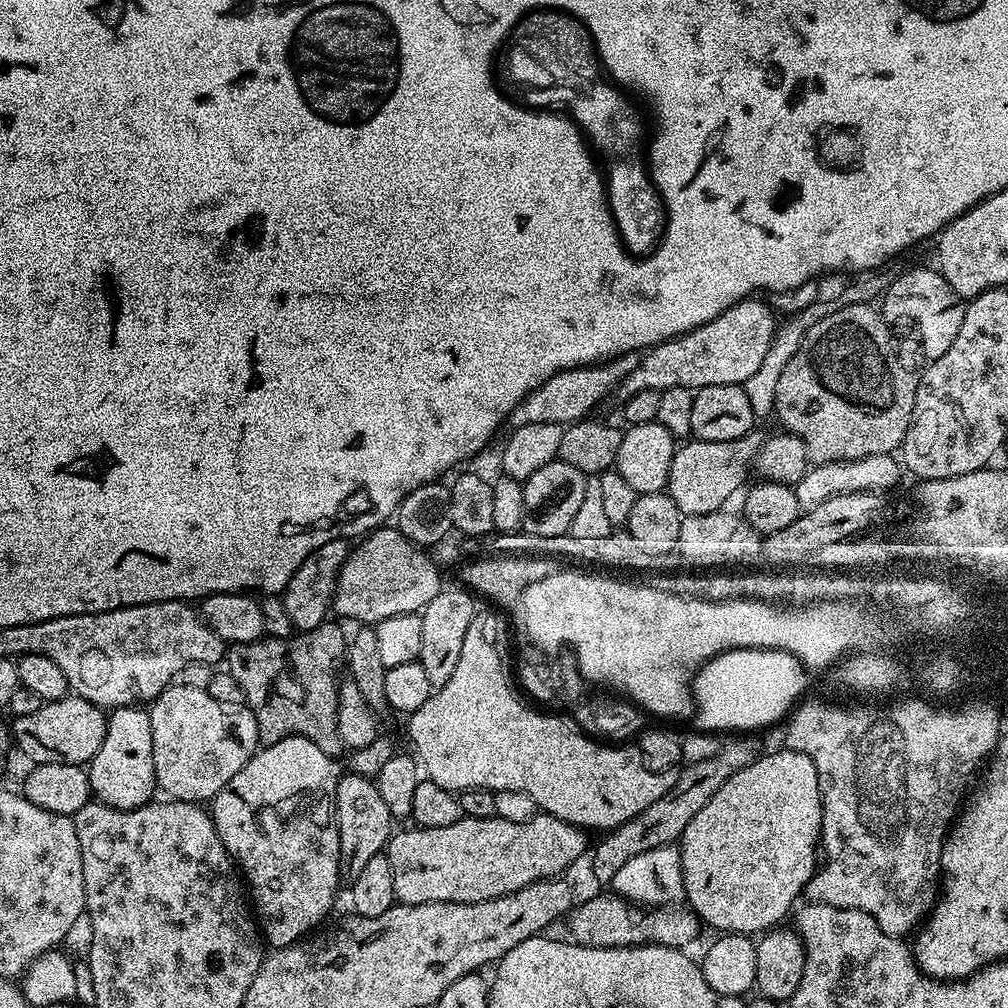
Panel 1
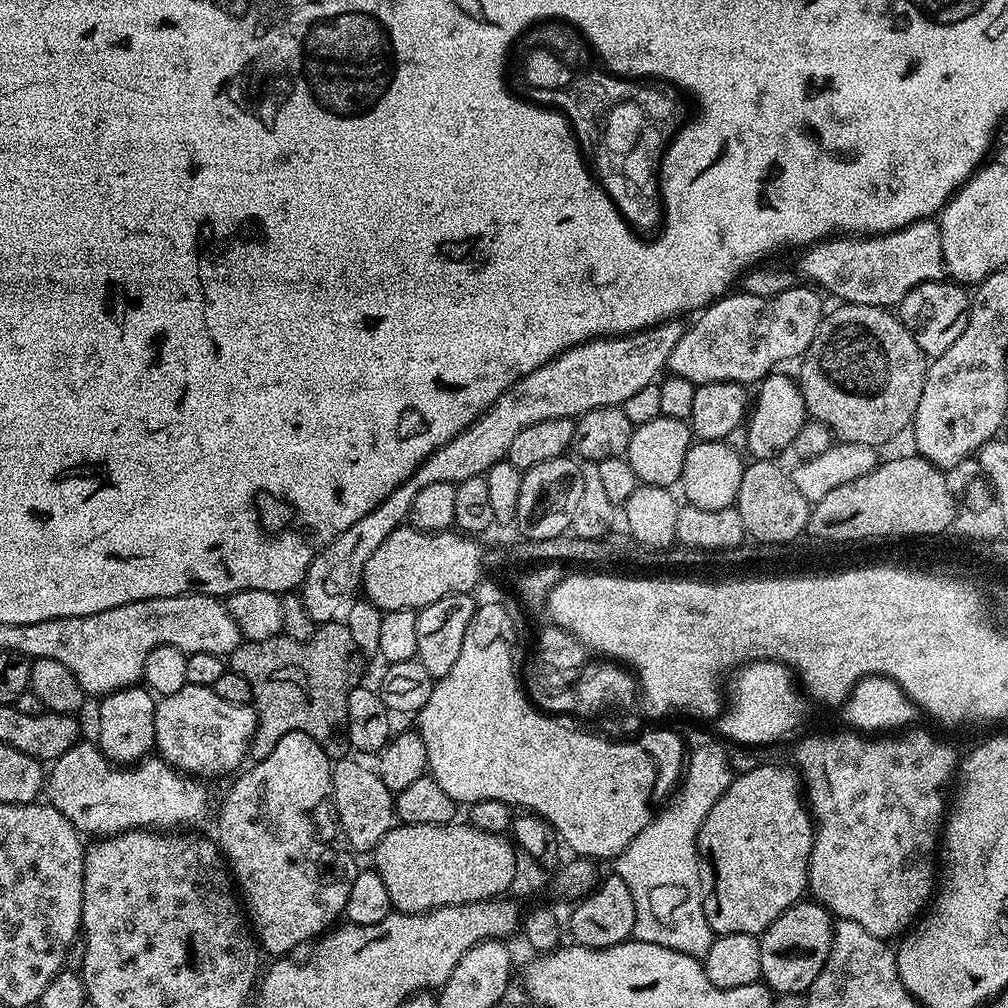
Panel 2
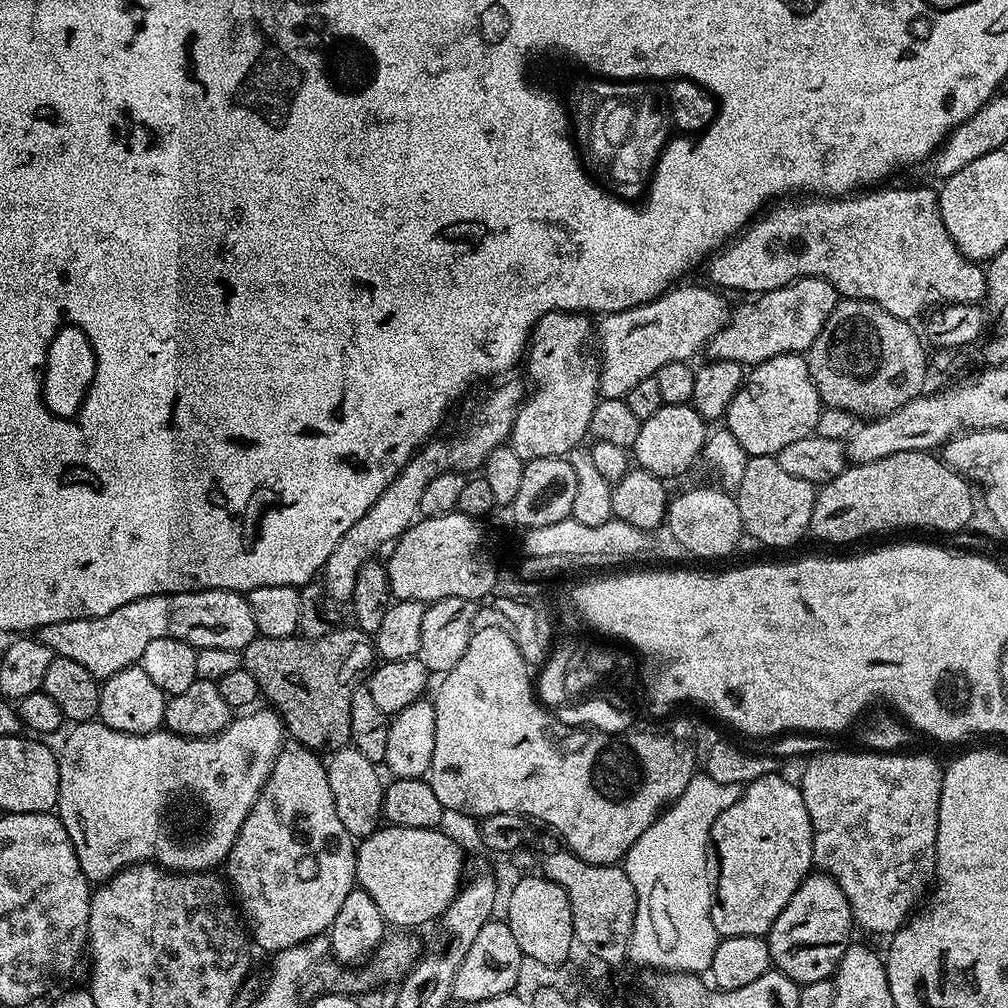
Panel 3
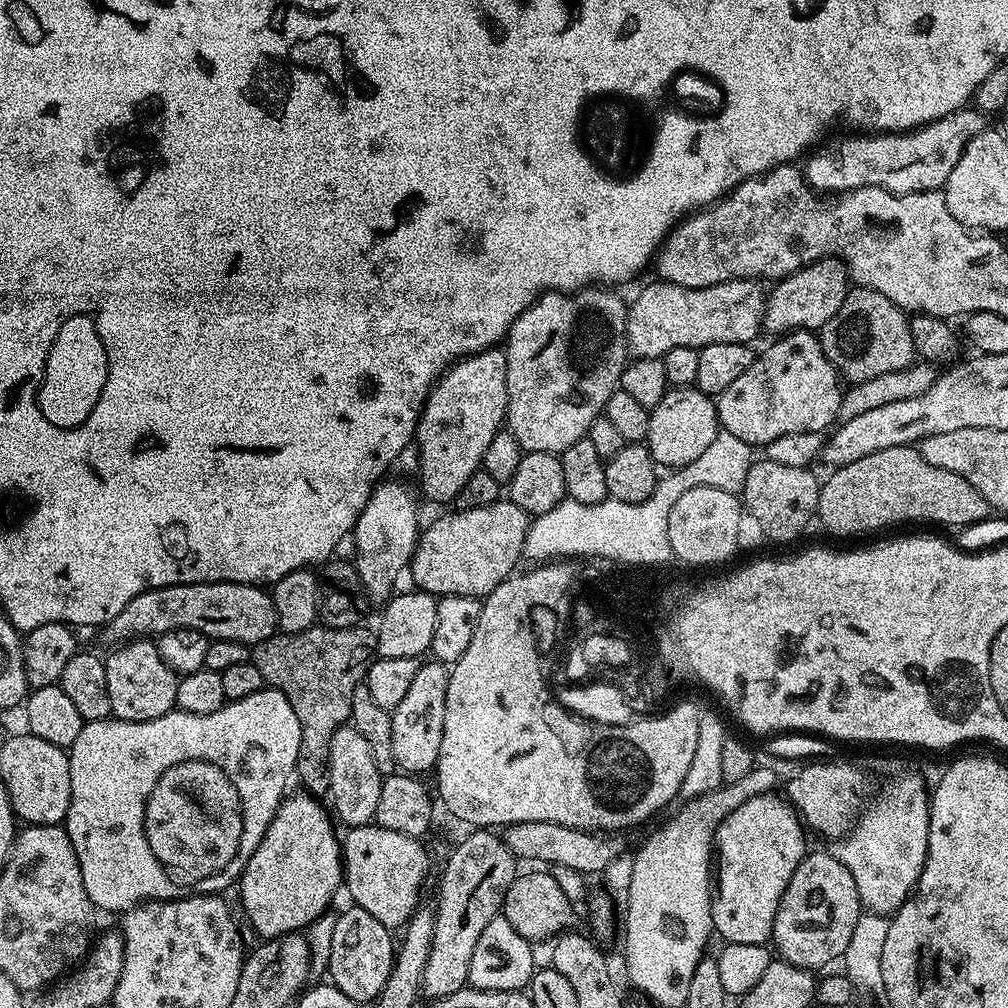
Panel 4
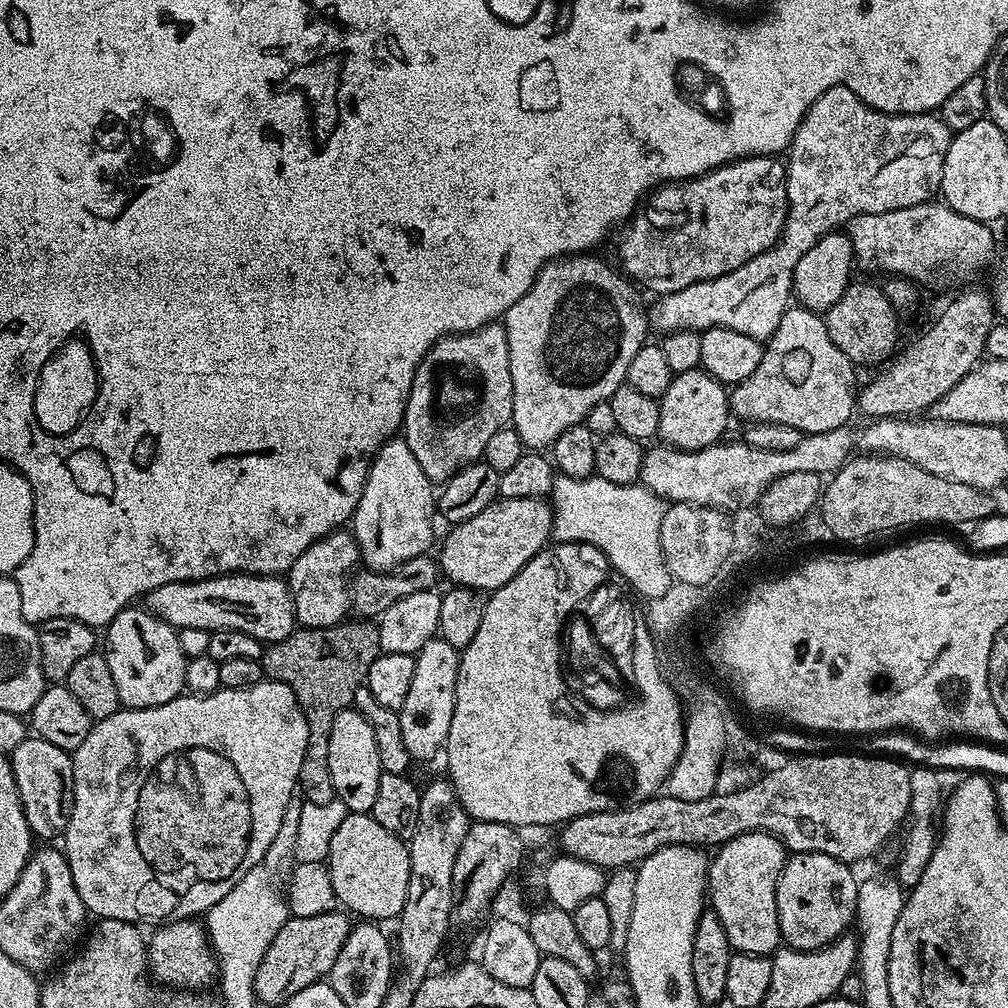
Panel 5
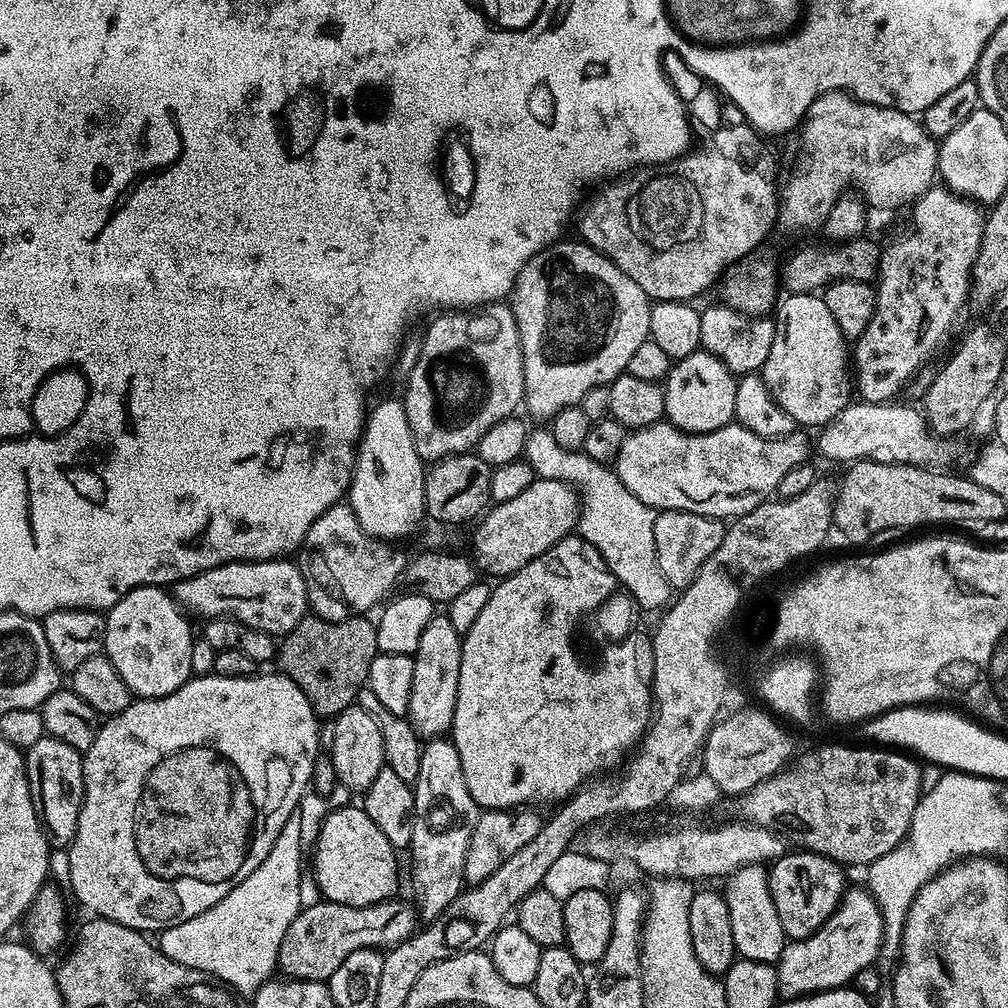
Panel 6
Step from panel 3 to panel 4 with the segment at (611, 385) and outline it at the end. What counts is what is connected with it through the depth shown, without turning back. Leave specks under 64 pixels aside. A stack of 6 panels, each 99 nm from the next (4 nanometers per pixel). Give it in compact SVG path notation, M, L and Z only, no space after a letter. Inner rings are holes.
M657 279L656 284L648 284L628 304L628 350L636 358L662 358L678 346L694 349L705 348L714 342L738 342L751 345L756 335L761 335L764 323L766 288L760 280L727 280L705 288L687 288L677 284L667 284Z

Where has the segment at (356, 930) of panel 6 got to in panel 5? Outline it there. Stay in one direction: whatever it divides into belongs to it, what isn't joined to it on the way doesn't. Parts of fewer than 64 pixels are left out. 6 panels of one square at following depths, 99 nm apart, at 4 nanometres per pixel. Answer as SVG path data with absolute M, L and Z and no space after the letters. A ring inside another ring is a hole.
M344 910L309 916L293 915L289 918L278 930L274 942L270 942L262 962L258 962L258 974L254 974L257 1001L261 1005L282 1006L290 997L298 994L298 990L306 990L306 986L321 983L331 973L334 962L338 962L338 954L342 954L342 946L352 926L349 913Z

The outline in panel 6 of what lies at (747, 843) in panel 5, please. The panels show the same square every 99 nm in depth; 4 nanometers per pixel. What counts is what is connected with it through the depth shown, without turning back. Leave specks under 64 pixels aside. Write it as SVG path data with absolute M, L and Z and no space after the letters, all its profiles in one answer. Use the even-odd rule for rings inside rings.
M763 864L742 866L727 877L722 891L726 906L730 906L730 926L734 933L737 957L754 962L775 964L779 960L786 943L782 930L782 918L778 918L778 906L770 894L769 869Z

